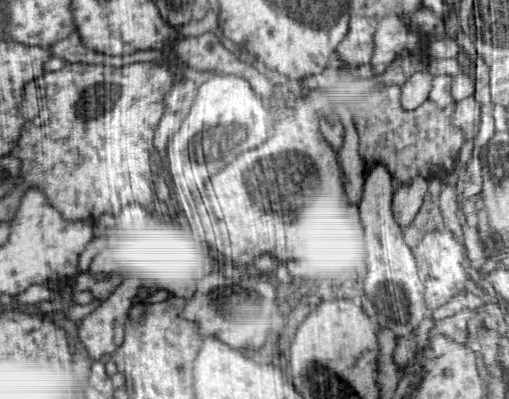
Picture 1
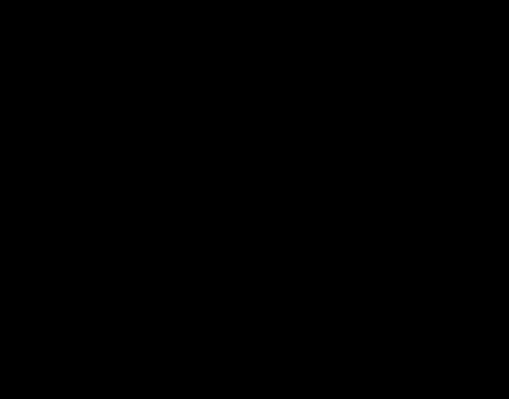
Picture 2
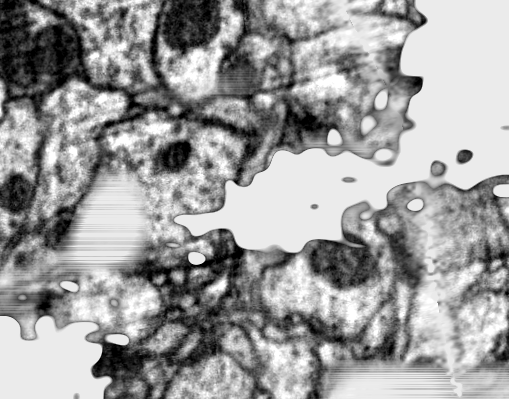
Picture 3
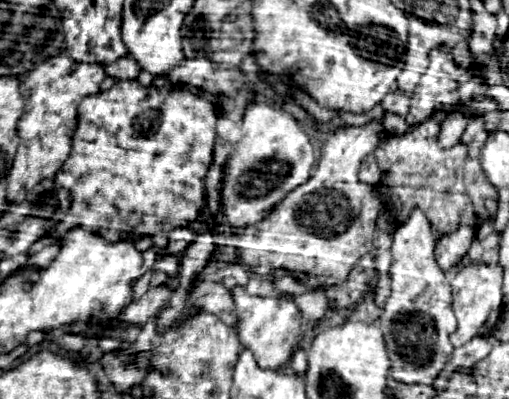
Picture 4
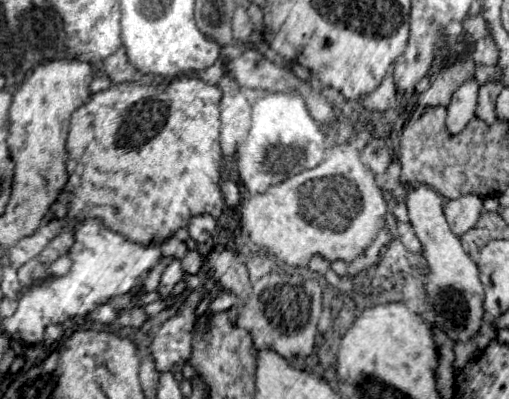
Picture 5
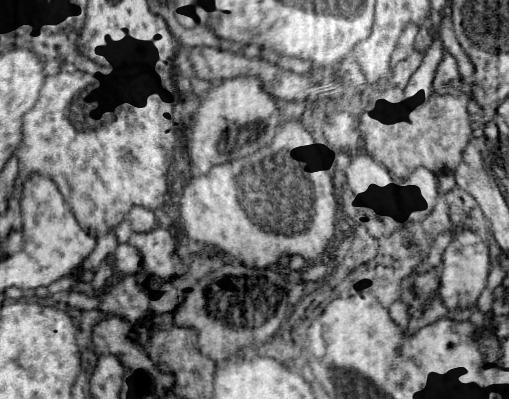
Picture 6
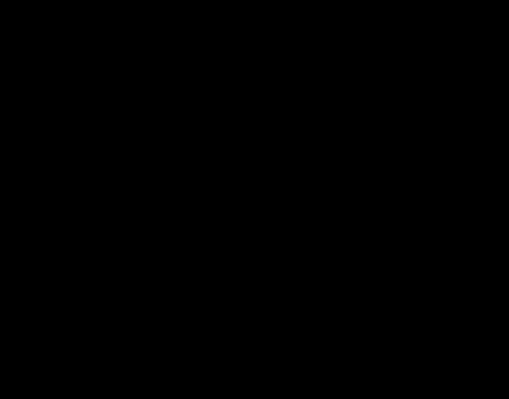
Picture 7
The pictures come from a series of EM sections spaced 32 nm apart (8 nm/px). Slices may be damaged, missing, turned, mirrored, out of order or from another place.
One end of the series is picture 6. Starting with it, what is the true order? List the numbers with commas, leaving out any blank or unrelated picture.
6, 5, 1, 4, 3

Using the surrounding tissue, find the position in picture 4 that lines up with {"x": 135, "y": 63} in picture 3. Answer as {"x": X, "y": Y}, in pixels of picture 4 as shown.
{"x": 108, "y": 36}

